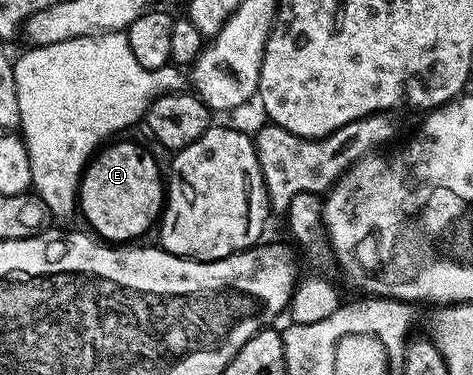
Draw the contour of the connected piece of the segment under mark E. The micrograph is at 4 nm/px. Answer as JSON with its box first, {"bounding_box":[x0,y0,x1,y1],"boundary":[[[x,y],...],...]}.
{"bounding_box":[79,141,167,243],"boundary":[[[116,141],[98,149],[85,166],[79,190],[79,213],[85,216],[88,228],[98,238],[109,243],[133,243],[144,238],[141,236],[152,225],[154,228],[167,189],[163,184],[163,170],[151,159],[144,144]]]}

